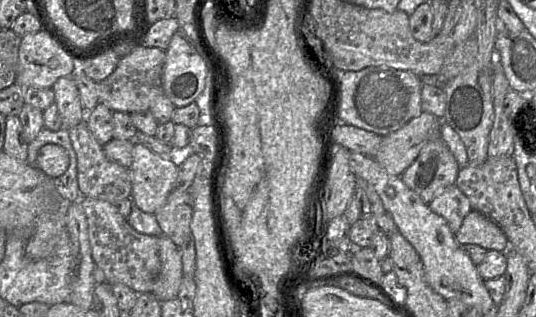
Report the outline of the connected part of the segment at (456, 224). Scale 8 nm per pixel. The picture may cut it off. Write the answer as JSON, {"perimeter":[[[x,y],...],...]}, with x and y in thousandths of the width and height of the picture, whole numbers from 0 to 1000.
{"perimeter":[[[849,580],[832,590],[799,647],[808,669],[832,694],[849,741],[858,722],[868,681],[881,662],[875,628]]]}

